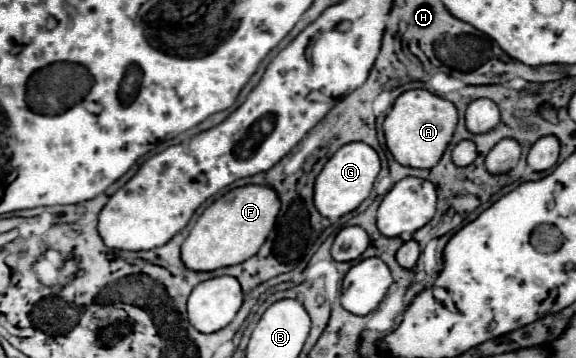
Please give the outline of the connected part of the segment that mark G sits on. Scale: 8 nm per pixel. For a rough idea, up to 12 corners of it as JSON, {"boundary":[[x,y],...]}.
{"boundary":[[364,142],[344,144],[314,184],[330,220],[356,210],[380,172]]}

